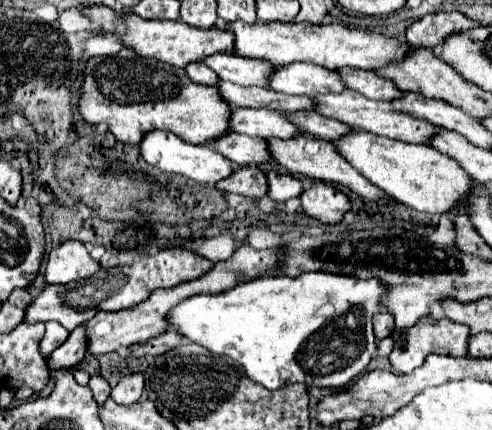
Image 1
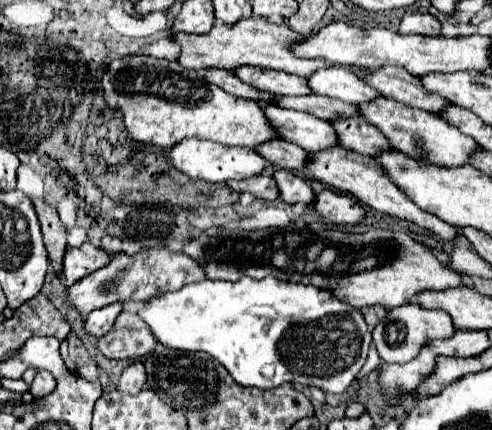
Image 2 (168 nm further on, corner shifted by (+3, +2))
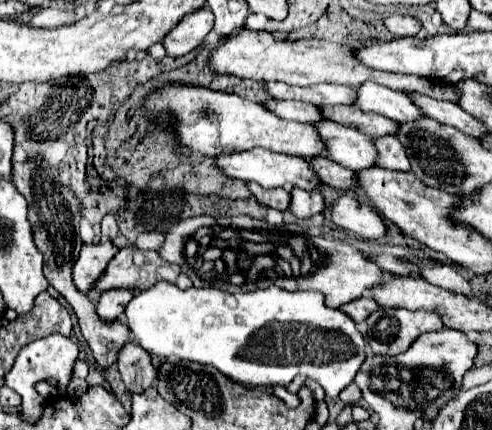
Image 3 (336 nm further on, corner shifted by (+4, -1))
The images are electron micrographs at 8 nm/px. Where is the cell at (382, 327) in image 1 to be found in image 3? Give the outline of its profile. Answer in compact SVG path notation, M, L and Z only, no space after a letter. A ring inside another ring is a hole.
M361 296L359 300L353 300L349 304L343 304L341 310L351 316L355 322L363 322L367 320L367 316L371 312L375 312L375 308L379 308L379 304L373 300L373 298L367 298L367 296Z

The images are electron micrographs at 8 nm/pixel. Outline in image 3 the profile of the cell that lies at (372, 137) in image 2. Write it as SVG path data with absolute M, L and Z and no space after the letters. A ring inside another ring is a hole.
M395 136L375 138L375 150L377 150L377 166L387 170L401 170L401 172L407 172L411 168L405 150Z

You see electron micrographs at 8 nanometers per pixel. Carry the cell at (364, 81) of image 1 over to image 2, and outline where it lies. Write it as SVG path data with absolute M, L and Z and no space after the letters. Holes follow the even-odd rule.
M380 67L376 71L368 71L368 77L364 79L372 87L380 89L380 93L388 99L396 99L406 105L416 105L432 113L442 113L450 105L448 99L440 97L438 93L426 91L418 77L412 77L406 69L400 67Z

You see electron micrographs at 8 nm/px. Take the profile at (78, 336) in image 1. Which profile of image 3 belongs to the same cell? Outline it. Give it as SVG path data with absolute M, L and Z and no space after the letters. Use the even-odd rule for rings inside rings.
M109 290L105 292L99 302L97 302L97 314L103 322L111 322L117 320L123 314L123 308L129 304L129 300L133 298L133 290Z

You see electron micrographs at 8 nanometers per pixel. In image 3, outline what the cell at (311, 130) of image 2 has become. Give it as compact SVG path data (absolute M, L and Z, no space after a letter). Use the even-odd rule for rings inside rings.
M323 120L323 124L313 124L313 126L319 132L319 136L323 136L323 144L327 144L327 158L331 158L333 162L337 162L349 170L361 170L361 168L375 166L375 146L369 136L361 134L355 128L335 124L331 120Z

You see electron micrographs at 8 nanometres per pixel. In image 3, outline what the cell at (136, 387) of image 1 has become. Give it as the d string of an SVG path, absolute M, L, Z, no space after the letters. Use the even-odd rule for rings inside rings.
M133 342L121 348L117 366L119 366L125 388L133 394L149 388L157 374L157 370L151 364L149 352L143 352L143 348L139 348L139 344L133 344Z

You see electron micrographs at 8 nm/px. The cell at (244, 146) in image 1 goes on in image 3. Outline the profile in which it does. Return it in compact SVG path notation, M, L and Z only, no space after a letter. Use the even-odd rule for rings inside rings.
M315 156L315 158L307 158L309 166L313 168L313 172L317 174L317 178L333 188L339 190L355 190L357 182L353 180L353 172L335 164L333 160L325 158L325 156Z

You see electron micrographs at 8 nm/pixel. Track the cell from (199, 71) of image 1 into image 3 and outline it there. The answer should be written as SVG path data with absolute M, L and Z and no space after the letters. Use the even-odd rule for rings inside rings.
M277 98L263 100L261 104L269 112L275 112L275 116L285 118L285 120L295 120L295 122L315 122L315 120L321 120L319 110L313 104L295 102L295 100L277 100Z

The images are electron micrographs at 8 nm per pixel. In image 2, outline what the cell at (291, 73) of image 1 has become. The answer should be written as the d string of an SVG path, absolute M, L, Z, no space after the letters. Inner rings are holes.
M344 67L322 69L320 73L314 73L308 79L308 85L312 85L312 91L318 95L328 95L328 97L340 99L344 103L354 103L354 105L382 97L366 81L362 81L360 77L356 77L352 71Z

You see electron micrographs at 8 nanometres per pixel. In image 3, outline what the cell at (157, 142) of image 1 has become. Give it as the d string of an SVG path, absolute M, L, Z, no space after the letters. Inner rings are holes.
M253 148L247 152L231 152L231 154L219 154L213 158L213 164L219 172L223 172L229 178L237 178L237 180L245 180L245 182L257 182L263 188L275 188L281 186L285 190L291 190L291 186L299 186L305 190L315 190L319 188L319 178L315 176L315 172L307 166L305 158L299 156L289 156L289 154L277 154L277 152L269 152L265 148Z

